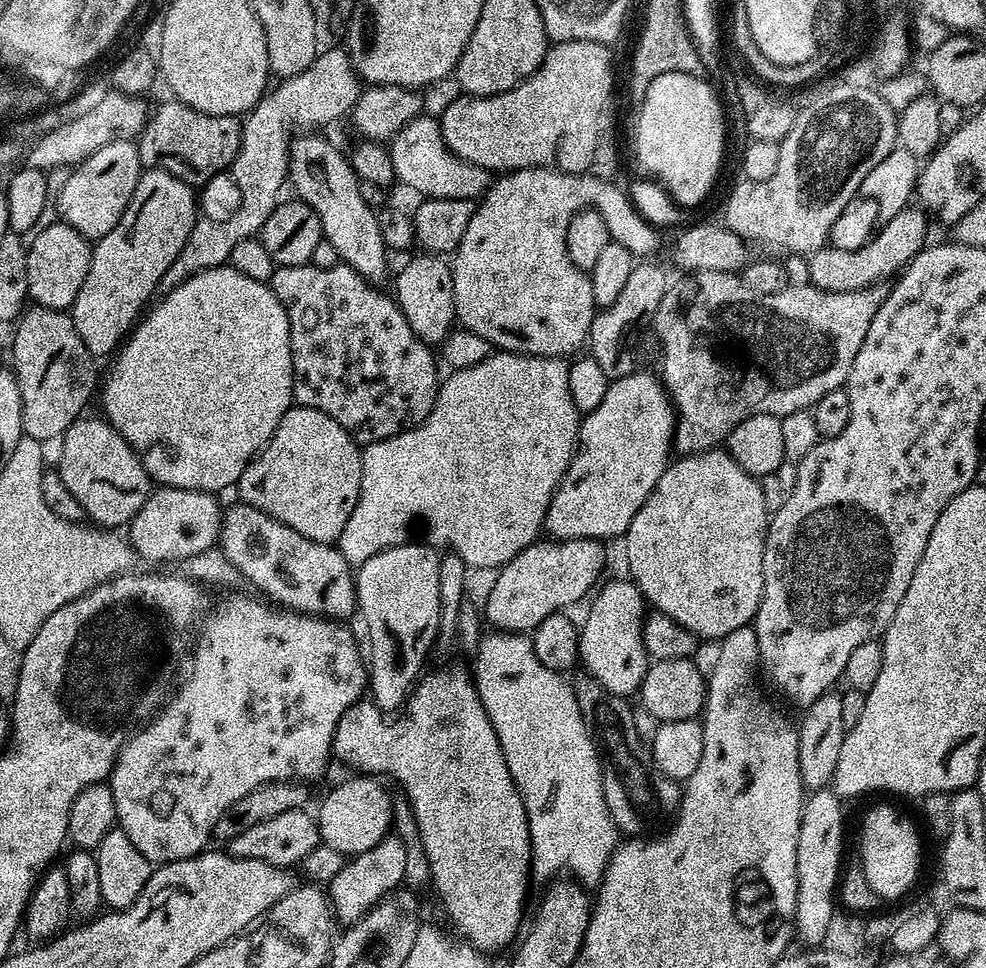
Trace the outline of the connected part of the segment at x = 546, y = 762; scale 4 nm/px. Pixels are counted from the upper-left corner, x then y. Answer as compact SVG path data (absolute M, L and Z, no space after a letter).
M489 631L483 637L480 649L474 659L474 665L476 665L476 668L474 667L474 683L480 695L480 701L494 726L494 734L500 736L500 745L502 746L502 754L506 758L506 766L516 781L516 788L519 790L520 797L524 801L524 808L528 812L528 829L532 839L531 875L533 877L548 876L547 878L552 878L557 874L571 874L579 883L585 886L599 885L608 865L608 860L612 856L612 851L615 850L618 843L618 829L614 821L612 821L612 815L606 806L606 798L604 797L602 756L598 751L598 745L592 733L588 731L588 724L584 720L584 715L580 712L575 691L570 687L570 684L564 681L565 677L561 673L551 672L549 668L542 666L542 662L538 662L538 658L532 649L531 639L527 635L518 632Z

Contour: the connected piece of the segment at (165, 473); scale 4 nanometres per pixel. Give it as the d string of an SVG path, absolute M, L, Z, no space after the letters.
M221 266L217 268L204 269L201 272L194 273L190 278L186 278L184 282L176 286L176 288L169 292L163 293L141 315L138 323L133 327L132 331L128 333L126 339L121 343L118 351L115 353L114 359L116 361L112 364L112 369L108 372L108 377L103 377L102 392L104 388L104 412L109 424L118 430L118 434L122 434L122 438L126 438L126 442L140 455L140 461L144 463L144 469L148 471L149 477L157 485L167 486L169 488L189 488L190 490L198 490L199 492L211 492L213 494L220 494L223 488L228 488L237 483L242 474L242 470L246 470L246 466L255 456L260 453L260 449L265 448L268 444L268 439L274 434L274 430L278 426L278 422L282 422L282 414L286 414L288 408L293 407L294 401L292 398L292 351L290 350L290 322L288 321L288 311L284 309L284 303L273 294L271 287L262 282L254 282L254 278L246 278L246 274L238 274L238 270L234 270L230 266Z

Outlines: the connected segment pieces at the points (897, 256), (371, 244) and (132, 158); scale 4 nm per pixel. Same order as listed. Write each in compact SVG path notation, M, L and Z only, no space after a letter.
M909 206L903 208L894 218L883 221L878 231L862 250L838 250L825 246L811 253L808 260L807 279L815 288L831 292L853 292L887 281L887 276L895 277L908 267L909 262L925 247L928 236L928 220L923 208Z
M300 134L291 141L291 147L288 150L287 179L290 181L290 186L292 184L293 190L296 191L293 193L318 214L320 225L324 231L323 239L328 240L330 246L334 246L334 250L338 250L341 261L352 267L365 280L380 282L376 280L382 279L387 274L390 252L382 238L377 213L368 208L366 202L362 202L361 181L354 174L349 157L345 153L343 156L330 141L323 140L322 137L316 135L320 134Z
M116 140L89 157L68 172L68 180L58 189L54 204L63 223L69 224L89 242L101 240L122 218L130 198L140 181L142 165L140 155L132 140Z

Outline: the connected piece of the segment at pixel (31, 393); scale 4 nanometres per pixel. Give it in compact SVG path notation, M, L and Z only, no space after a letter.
M39 306L25 307L15 321L16 333L12 336L12 364L14 373L20 387L20 427L23 435L41 442L59 441L64 431L81 419L84 407L92 396L92 391L97 391L98 376L96 380L96 368L94 357L86 350L78 330L74 326L71 315L67 311L58 308L42 308Z

